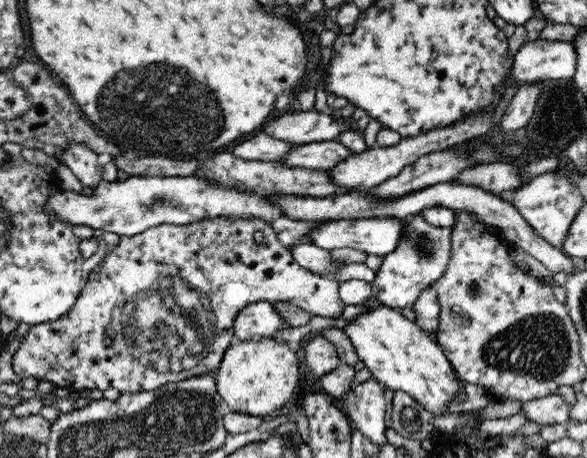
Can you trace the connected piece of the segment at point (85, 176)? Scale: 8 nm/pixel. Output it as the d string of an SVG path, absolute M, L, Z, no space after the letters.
M68 144L66 150L54 154L54 157L59 164L68 166L84 187L95 189L103 181L103 167L98 163L98 153L90 150L85 144Z

